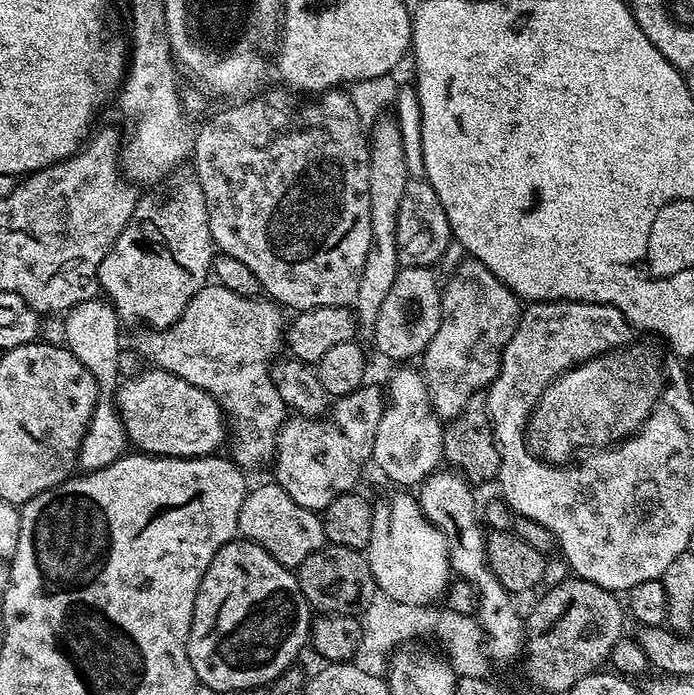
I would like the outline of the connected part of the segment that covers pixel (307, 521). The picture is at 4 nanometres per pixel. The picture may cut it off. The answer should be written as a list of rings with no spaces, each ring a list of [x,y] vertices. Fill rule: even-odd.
[[[275,482],[260,484],[257,488],[255,485],[245,496],[242,510],[238,514],[238,532],[243,539],[251,540],[253,544],[262,546],[279,564],[293,570],[299,569],[300,564],[306,562],[310,554],[314,554],[314,550],[324,547],[326,543],[323,519],[317,513],[298,506],[298,502],[294,502],[294,498],[290,498],[290,494],[286,494],[286,490],[282,490]]]

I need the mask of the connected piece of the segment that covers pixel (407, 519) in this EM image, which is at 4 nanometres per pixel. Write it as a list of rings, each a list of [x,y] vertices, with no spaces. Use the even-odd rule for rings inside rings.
[[[396,490],[393,496],[384,496],[372,506],[372,525],[370,526],[370,542],[366,549],[368,565],[376,579],[376,586],[397,599],[398,602],[435,605],[440,596],[445,595],[450,583],[450,565],[448,562],[448,547],[444,536],[430,521],[424,517],[420,509],[420,501],[408,490]]]

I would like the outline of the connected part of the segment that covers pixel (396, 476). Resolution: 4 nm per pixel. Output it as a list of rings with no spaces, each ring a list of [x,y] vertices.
[[[400,366],[396,373],[386,383],[386,403],[382,422],[378,422],[374,434],[371,463],[380,467],[380,472],[388,480],[393,480],[396,486],[419,486],[427,476],[432,475],[441,467],[444,460],[444,424],[436,411],[432,409],[428,387],[423,375],[416,372],[412,366]]]

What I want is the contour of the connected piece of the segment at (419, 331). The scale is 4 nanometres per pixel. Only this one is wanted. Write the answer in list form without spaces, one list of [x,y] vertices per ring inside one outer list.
[[[401,267],[382,310],[378,310],[378,322],[370,329],[370,336],[376,348],[388,360],[412,362],[412,359],[423,357],[430,346],[430,338],[438,331],[440,325],[441,285],[436,285],[435,271],[432,268]]]

